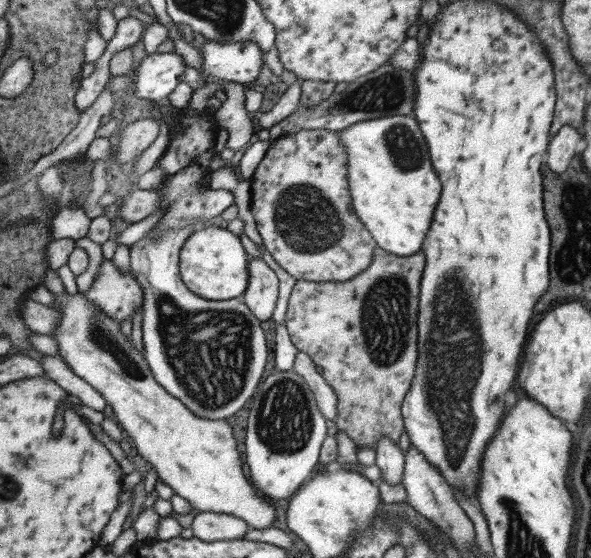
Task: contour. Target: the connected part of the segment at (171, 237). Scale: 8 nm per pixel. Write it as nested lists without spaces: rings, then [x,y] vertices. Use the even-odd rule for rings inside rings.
[[[191,225],[187,227],[179,227],[179,229],[167,229],[161,237],[147,237],[143,235],[139,240],[133,243],[128,250],[129,253],[129,266],[131,273],[134,275],[135,281],[140,285],[141,291],[143,291],[143,304],[142,321],[141,321],[141,340],[142,340],[142,356],[147,363],[148,369],[153,375],[154,381],[163,387],[163,390],[167,391],[167,394],[171,394],[173,398],[176,398],[179,402],[189,409],[195,416],[199,418],[205,418],[210,420],[219,420],[219,418],[227,418],[231,414],[235,414],[248,398],[251,398],[251,394],[255,392],[259,380],[261,380],[261,374],[263,374],[263,366],[267,362],[267,342],[261,327],[259,327],[260,320],[257,320],[250,310],[245,306],[241,297],[230,298],[229,300],[207,300],[201,298],[191,291],[189,291],[184,283],[181,281],[178,269],[178,252],[181,244],[185,242],[185,238],[191,234],[195,228]]]

